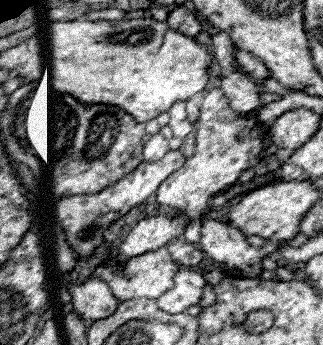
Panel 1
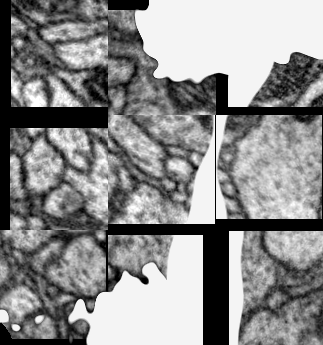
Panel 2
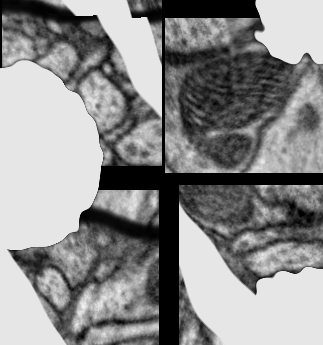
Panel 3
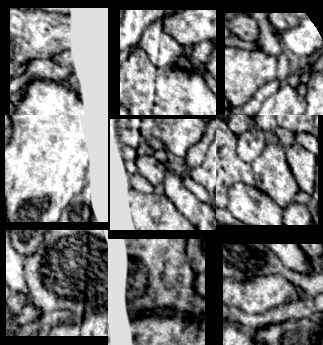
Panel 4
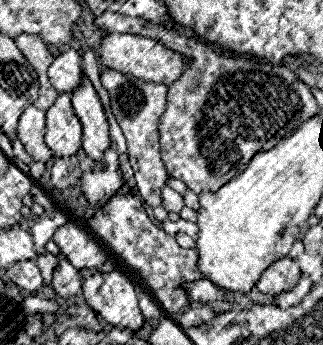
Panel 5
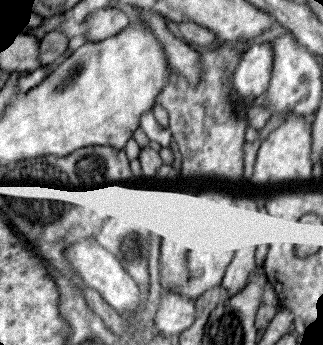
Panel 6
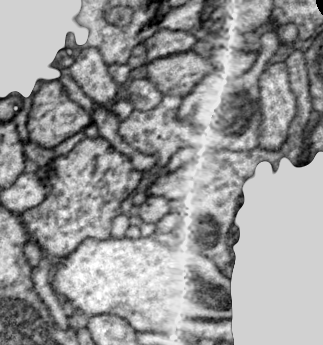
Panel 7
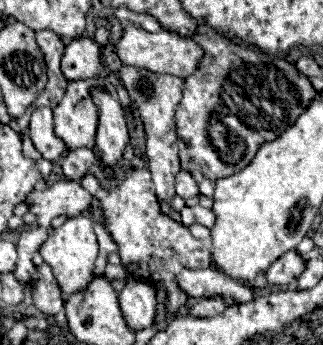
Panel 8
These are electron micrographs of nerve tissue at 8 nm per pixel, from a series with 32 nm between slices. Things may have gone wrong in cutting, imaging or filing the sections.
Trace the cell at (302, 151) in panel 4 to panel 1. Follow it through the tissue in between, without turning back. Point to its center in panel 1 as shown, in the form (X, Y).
(188, 282)

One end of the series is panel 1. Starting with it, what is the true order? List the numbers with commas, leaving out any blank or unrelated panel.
1, 8, 6, 5, 3, 2, 7, 4

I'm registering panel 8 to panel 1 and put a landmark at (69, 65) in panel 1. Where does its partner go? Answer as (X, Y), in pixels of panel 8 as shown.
(299, 156)

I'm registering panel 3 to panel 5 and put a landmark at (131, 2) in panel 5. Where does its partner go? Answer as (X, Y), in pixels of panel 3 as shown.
(257, 215)

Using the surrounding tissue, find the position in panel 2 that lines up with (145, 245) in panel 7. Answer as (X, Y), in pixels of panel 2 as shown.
(239, 176)

